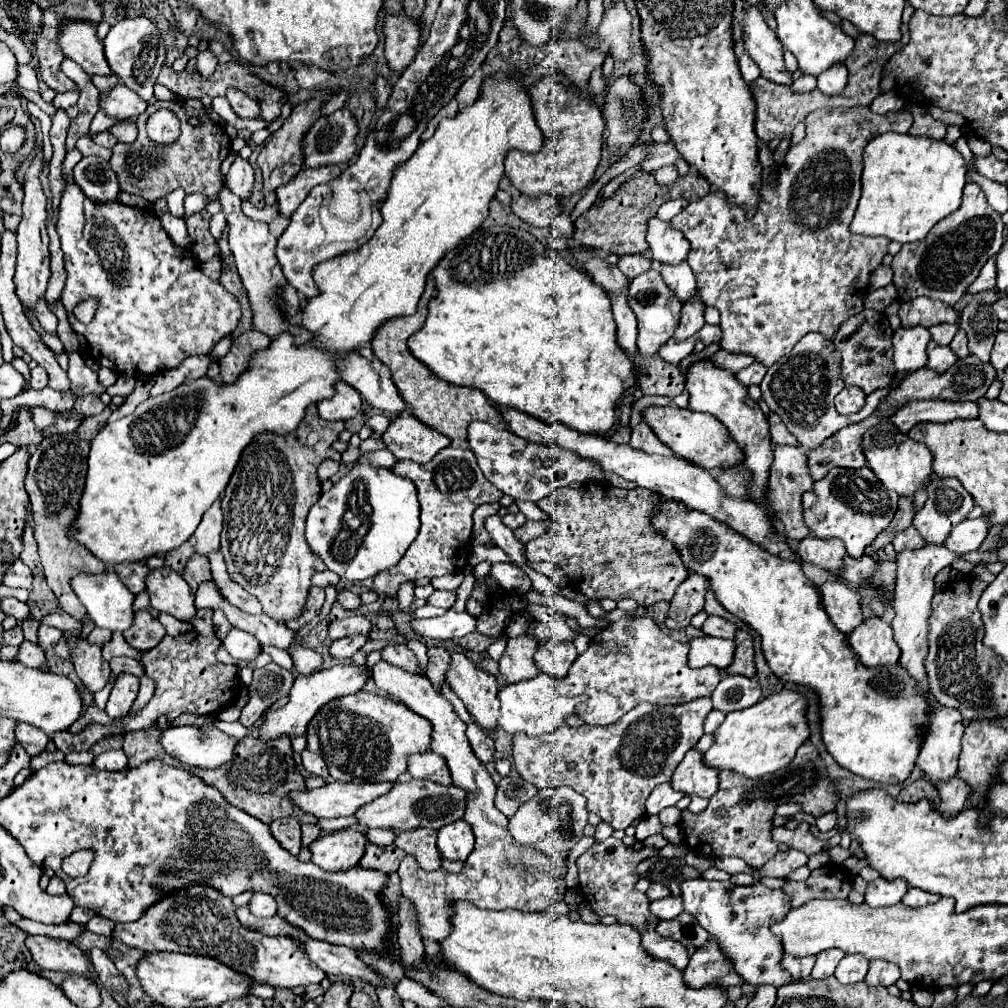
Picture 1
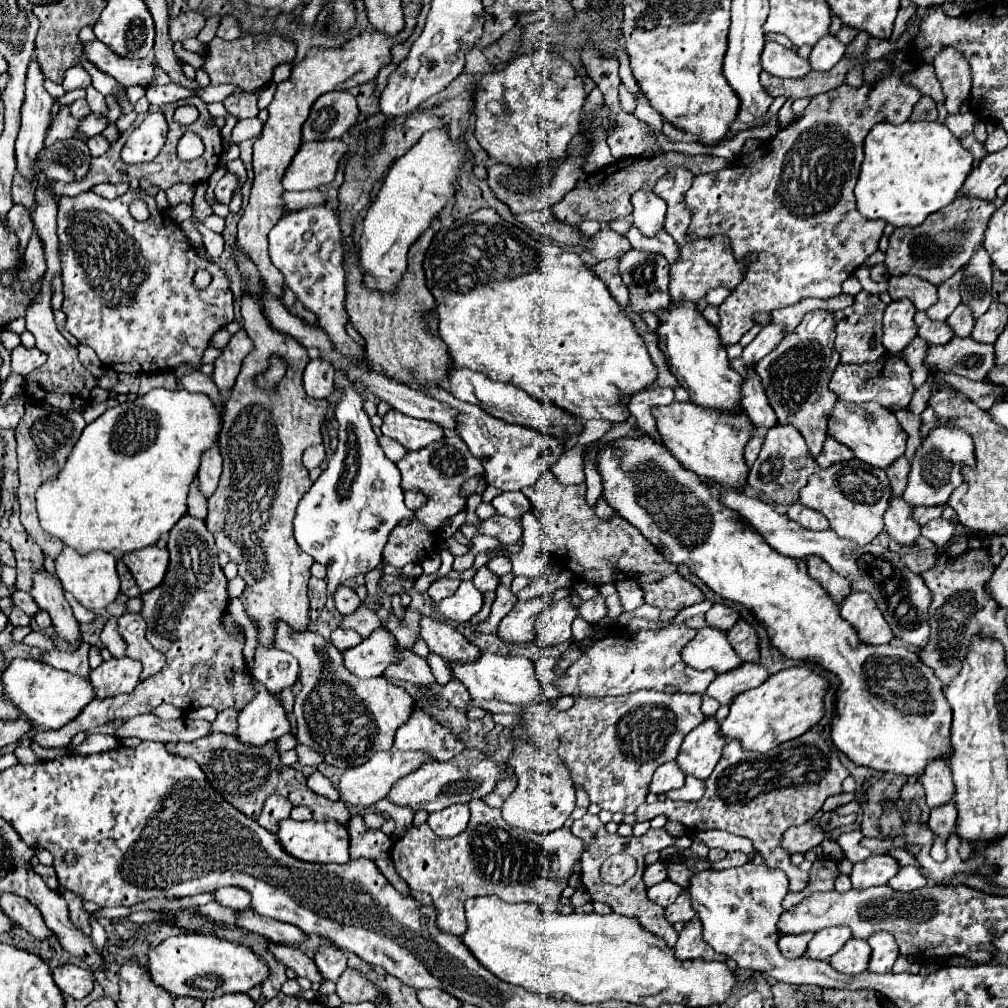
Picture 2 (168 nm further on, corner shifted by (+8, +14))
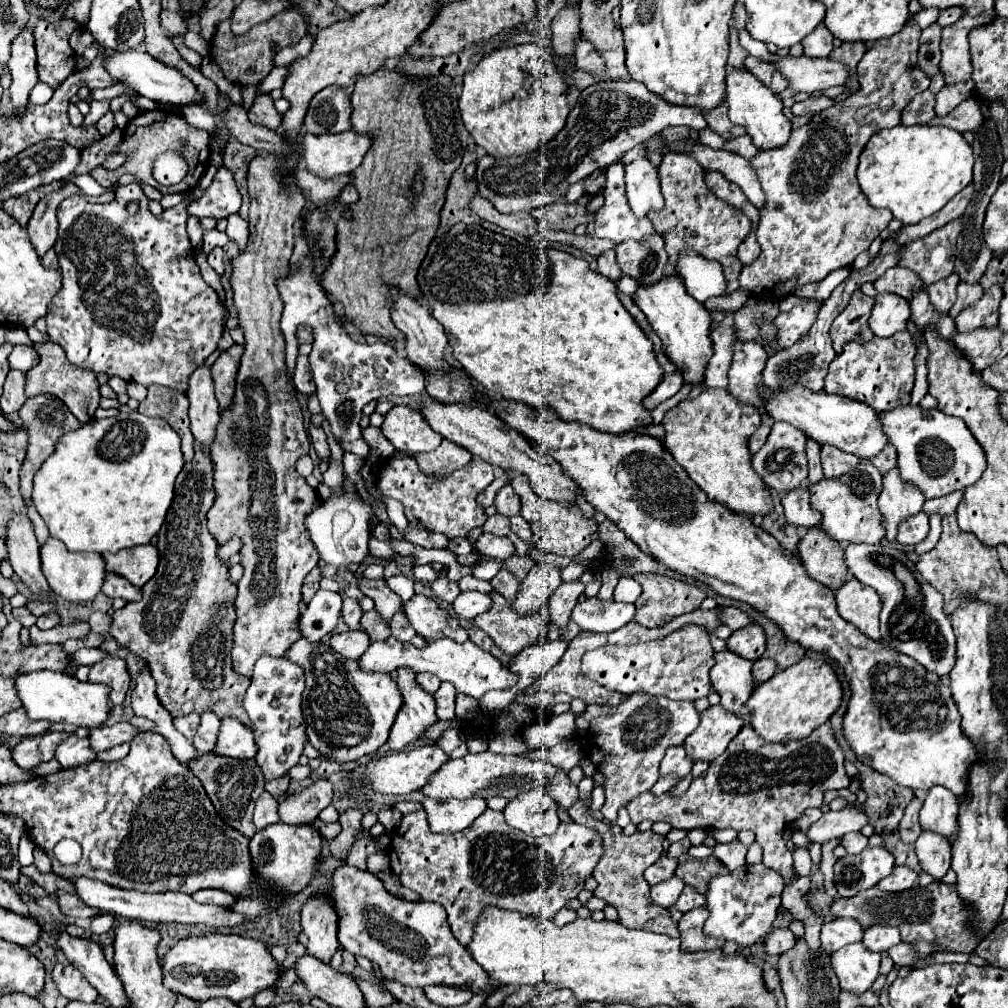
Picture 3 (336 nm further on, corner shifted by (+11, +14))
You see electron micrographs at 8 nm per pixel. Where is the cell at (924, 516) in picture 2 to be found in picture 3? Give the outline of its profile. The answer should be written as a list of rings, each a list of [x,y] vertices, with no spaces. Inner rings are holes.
[[[956,490],[956,492],[952,492],[952,494],[926,500],[922,510],[924,510],[928,516],[932,516],[932,514],[940,514],[940,516],[954,514],[956,508],[958,508],[958,504],[960,504],[960,500],[962,500],[962,496],[964,496],[964,490]]]

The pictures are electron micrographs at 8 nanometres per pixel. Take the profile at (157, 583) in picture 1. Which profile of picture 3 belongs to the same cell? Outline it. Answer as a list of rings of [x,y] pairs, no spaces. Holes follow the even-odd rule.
[[[154,544],[134,546],[116,554],[102,554],[102,558],[106,562],[106,572],[124,576],[136,588],[142,588],[156,574],[158,566],[158,550]]]

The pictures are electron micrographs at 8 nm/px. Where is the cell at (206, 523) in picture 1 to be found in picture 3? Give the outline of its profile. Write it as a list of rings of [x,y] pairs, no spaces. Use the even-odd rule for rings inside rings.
[[[200,366],[190,376],[190,386],[186,396],[190,400],[190,430],[194,434],[194,440],[198,440],[210,452],[220,412],[214,396],[212,372],[208,366]]]

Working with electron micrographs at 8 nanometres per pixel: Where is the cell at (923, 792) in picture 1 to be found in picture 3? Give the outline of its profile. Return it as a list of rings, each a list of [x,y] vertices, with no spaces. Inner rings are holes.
[[[914,798],[908,804],[906,812],[904,812],[904,818],[900,822],[900,838],[902,838],[904,844],[914,844],[916,838],[920,836],[920,832],[922,832],[920,824],[918,824],[918,812],[920,812],[920,808],[922,808],[922,804]]]

